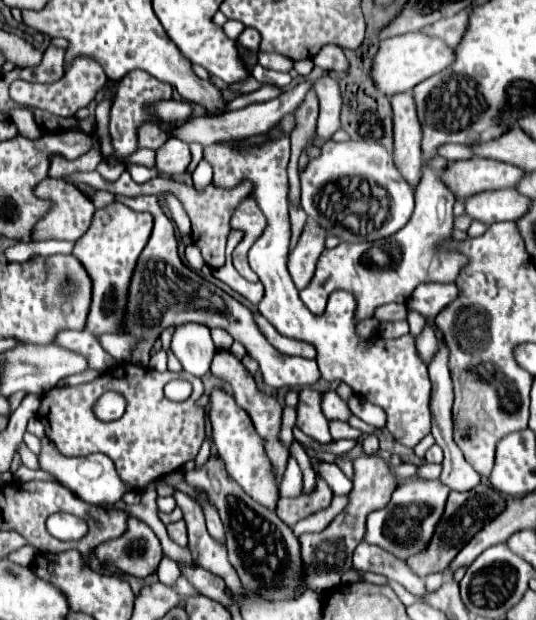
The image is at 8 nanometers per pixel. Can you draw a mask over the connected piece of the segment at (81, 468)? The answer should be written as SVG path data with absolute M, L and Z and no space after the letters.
M44 438L38 460L40 460L42 470L52 472L66 488L70 488L76 496L80 496L84 502L90 502L90 504L102 504L102 502L114 504L126 492L132 490L118 478L112 460L108 460L108 456L104 456L104 454L94 454L94 456L86 456L86 458L66 458L58 452L58 448L48 438Z

